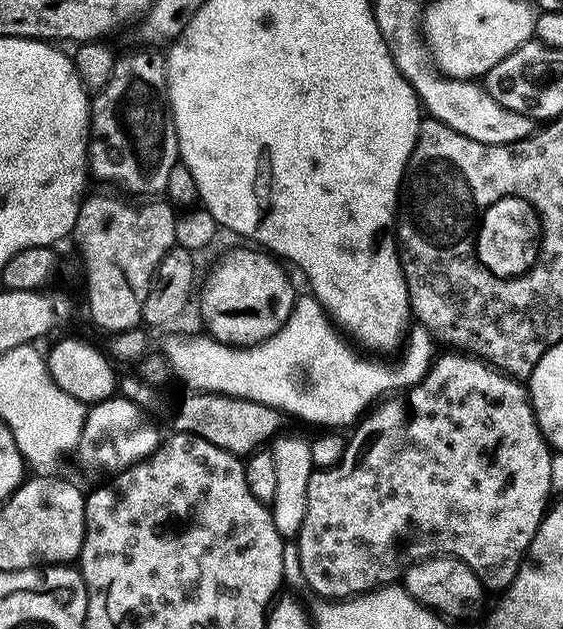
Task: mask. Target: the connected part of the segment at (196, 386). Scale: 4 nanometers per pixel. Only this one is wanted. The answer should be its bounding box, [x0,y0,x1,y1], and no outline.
[166,297,436,429]

